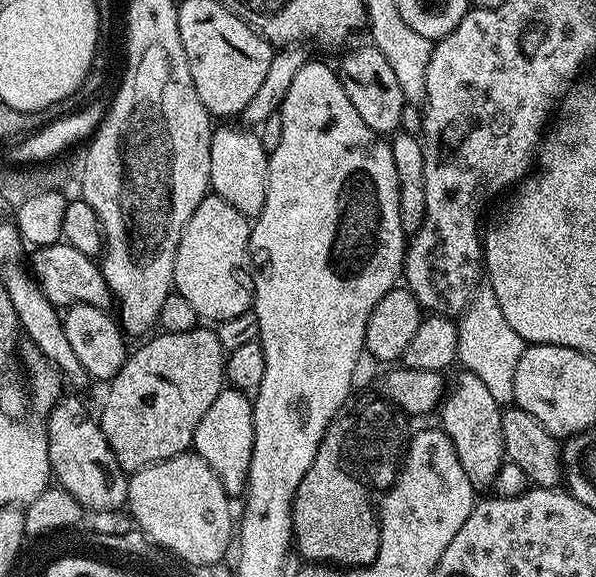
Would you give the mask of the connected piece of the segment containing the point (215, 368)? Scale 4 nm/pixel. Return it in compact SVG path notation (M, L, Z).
M212 327L161 332L141 343L145 342L126 355L117 377L108 381L109 393L99 415L107 446L111 446L111 454L115 454L119 466L127 474L190 451L203 414L207 414L211 402L219 398L227 384L227 353Z

